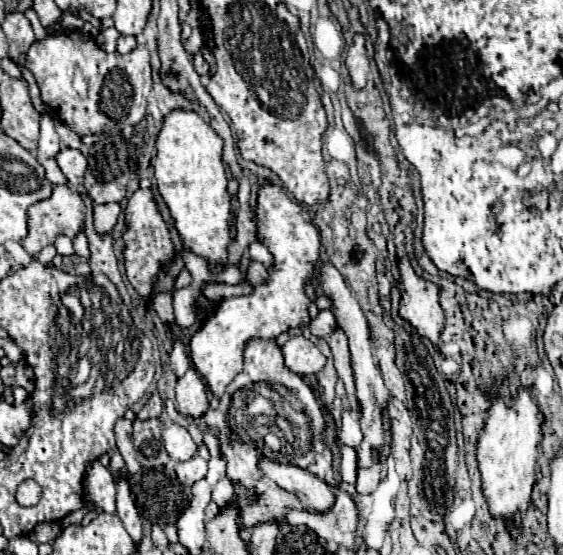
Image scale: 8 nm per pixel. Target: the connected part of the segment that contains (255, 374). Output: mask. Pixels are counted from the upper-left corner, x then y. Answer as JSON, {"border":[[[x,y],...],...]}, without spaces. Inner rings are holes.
{"border":[[[252,338],[250,342],[246,343],[243,370],[226,386],[226,394],[224,394],[224,396],[232,396],[236,390],[240,390],[240,388],[244,388],[244,386],[252,386],[252,384],[258,382],[284,384],[288,390],[296,392],[296,398],[304,404],[304,410],[306,410],[306,416],[310,418],[310,426],[312,426],[314,434],[316,434],[316,436],[322,436],[322,430],[324,430],[324,426],[326,426],[326,418],[324,418],[322,406],[318,404],[318,400],[316,400],[312,388],[302,380],[302,376],[294,374],[294,372],[284,364],[281,348],[276,344],[274,339],[262,340]]]}

